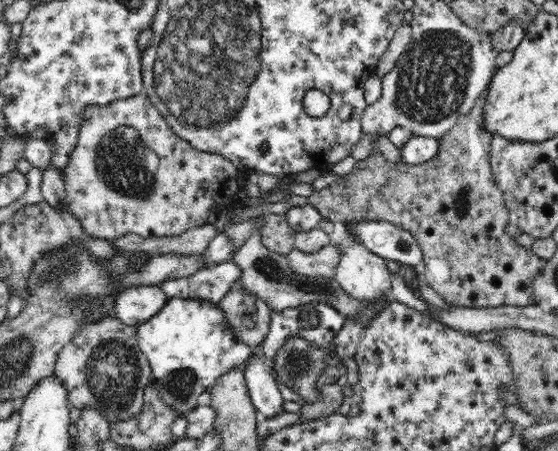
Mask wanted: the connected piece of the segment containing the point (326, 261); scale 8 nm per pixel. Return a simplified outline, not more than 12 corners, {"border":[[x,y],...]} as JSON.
{"border":[[330,243],[286,255],[295,273],[333,279],[341,256]]}

